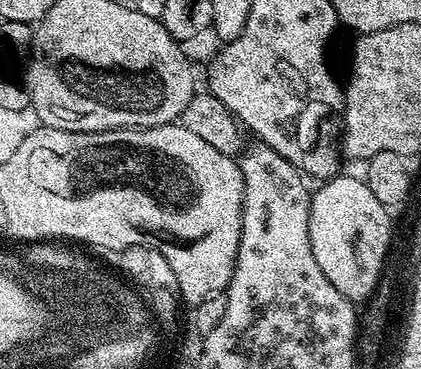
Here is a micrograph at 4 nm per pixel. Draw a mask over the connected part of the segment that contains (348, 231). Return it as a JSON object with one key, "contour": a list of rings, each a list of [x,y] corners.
{"contour":[[[341,173],[334,179],[319,184],[320,187],[311,192],[312,204],[310,205],[310,249],[314,249],[314,261],[318,261],[322,273],[326,273],[326,281],[338,289],[338,293],[345,295],[353,301],[371,300],[385,270],[384,258],[388,255],[388,215],[389,208],[384,207],[370,193],[368,184],[363,178],[347,173]]]}

